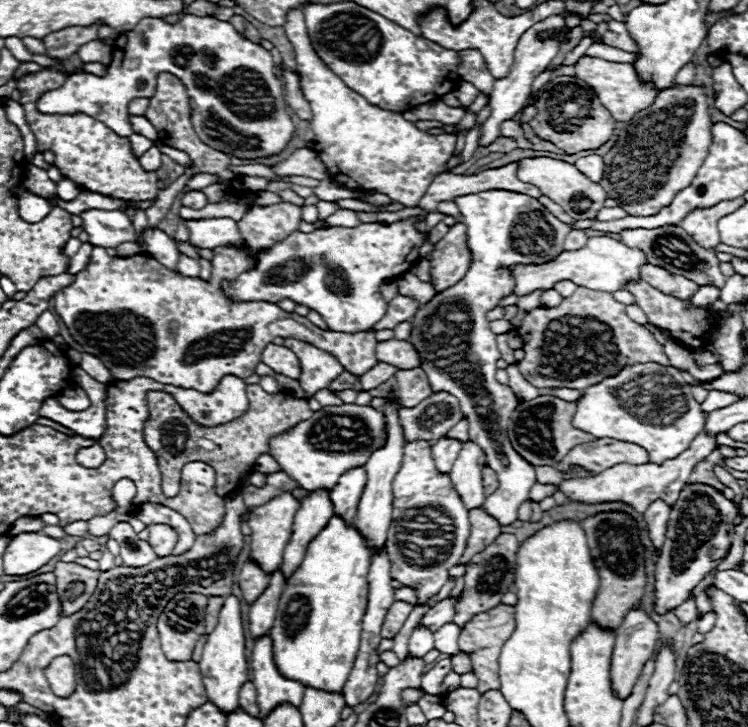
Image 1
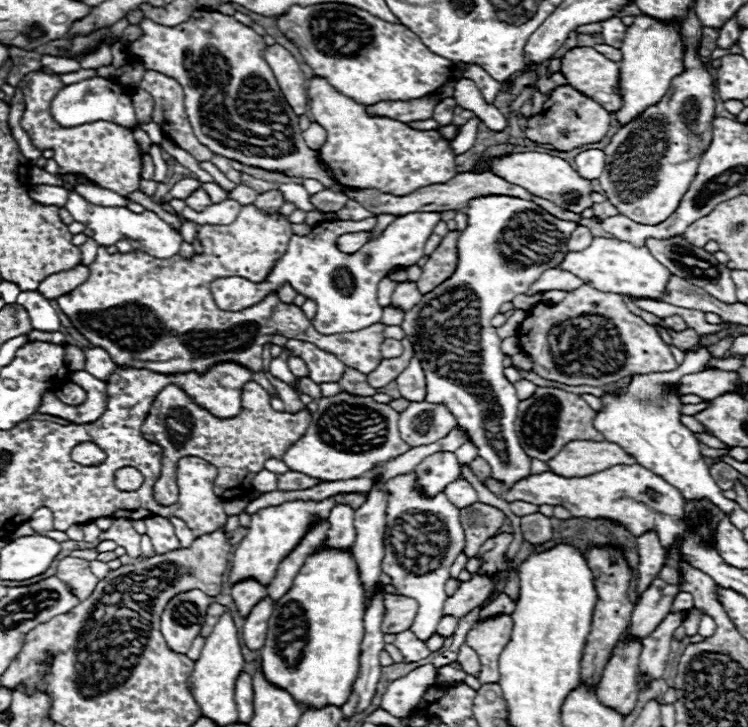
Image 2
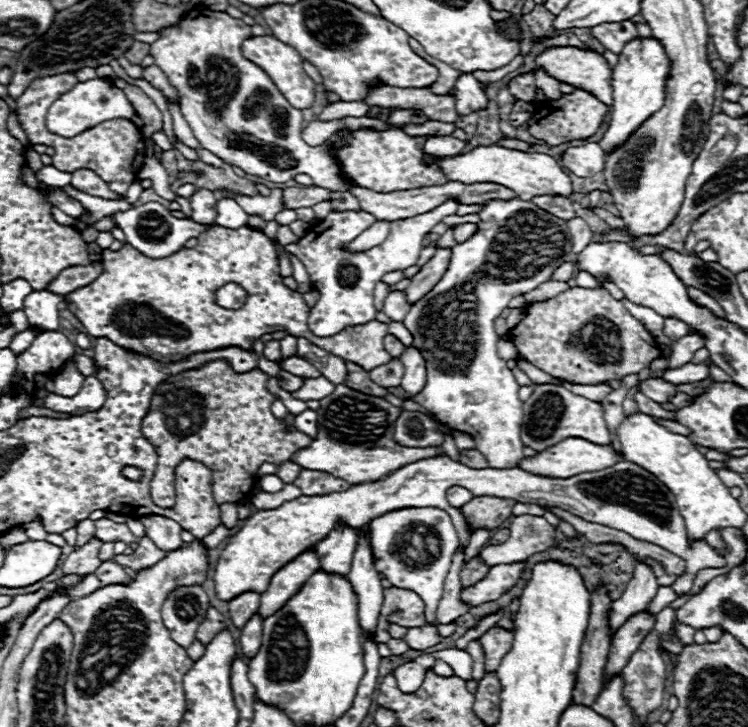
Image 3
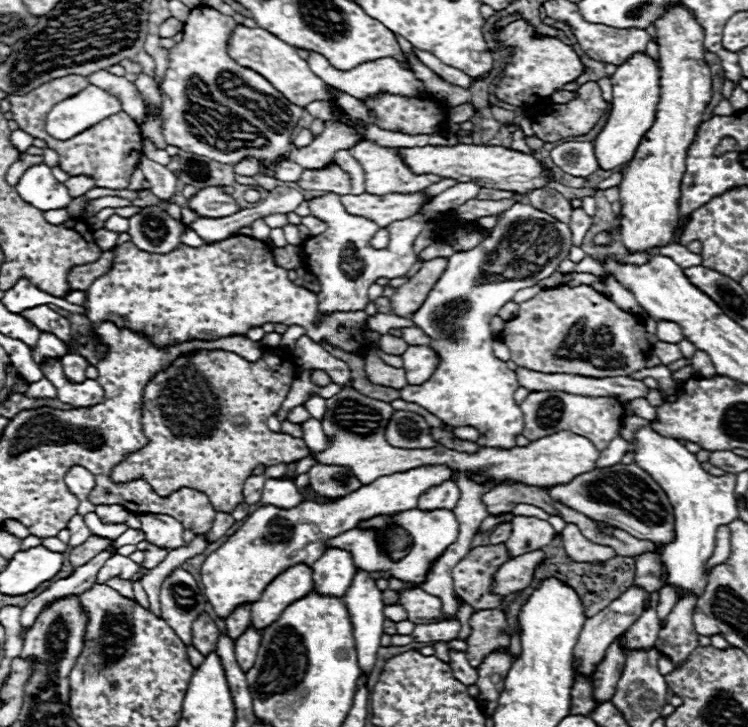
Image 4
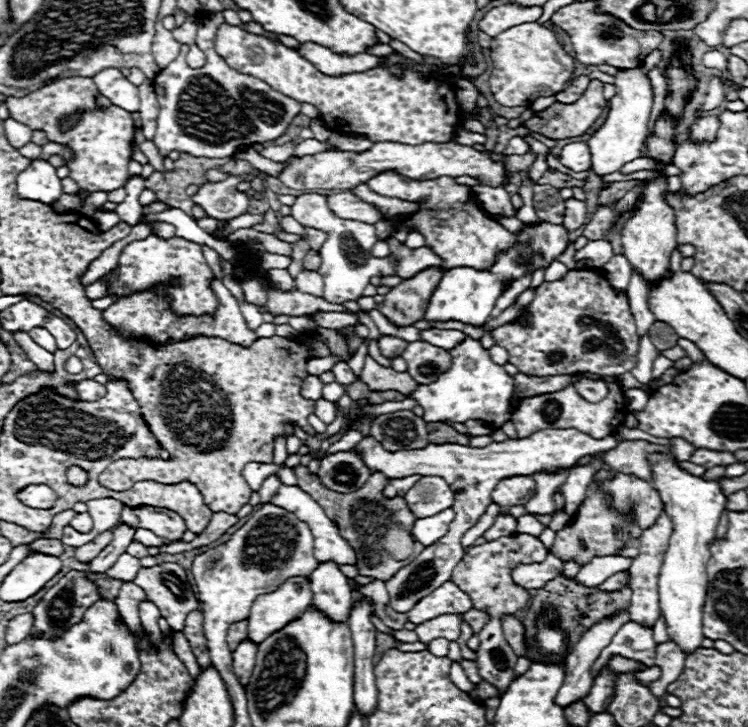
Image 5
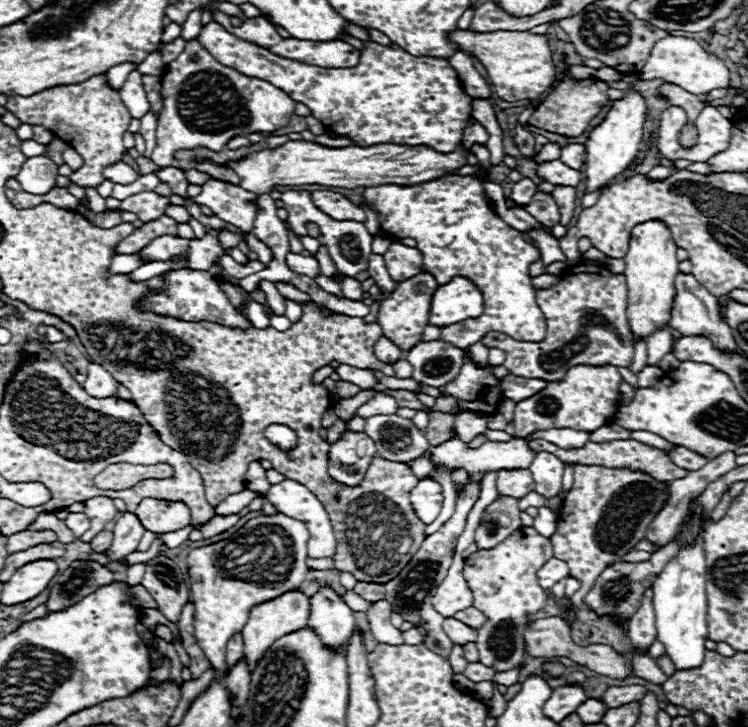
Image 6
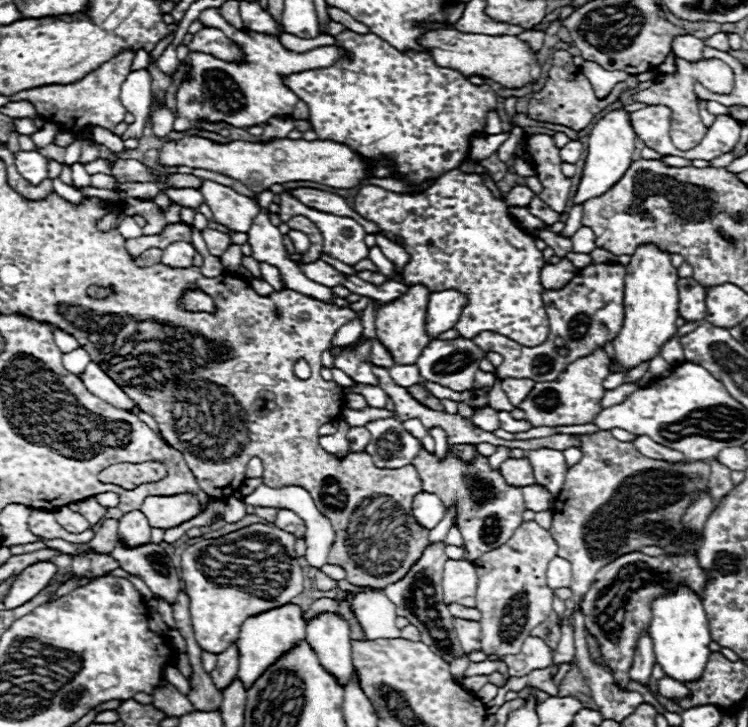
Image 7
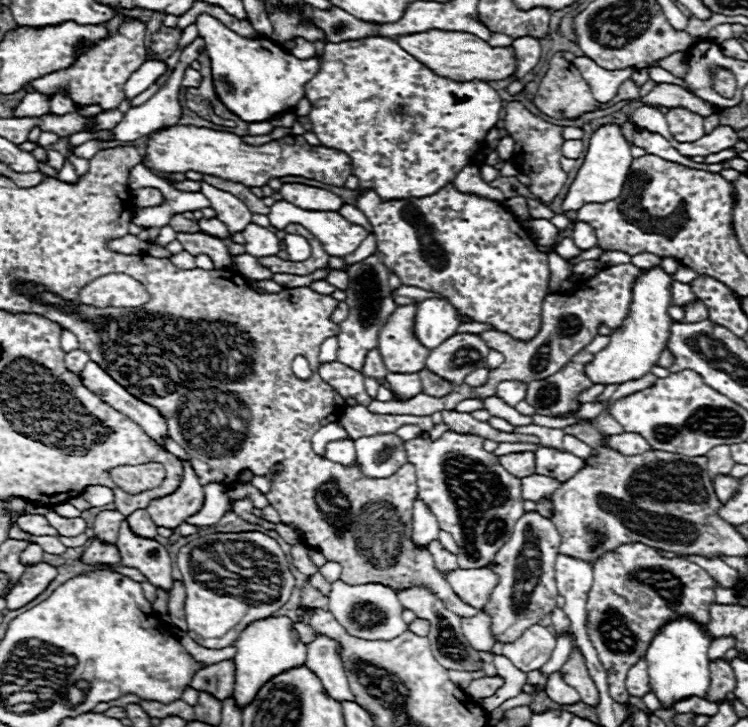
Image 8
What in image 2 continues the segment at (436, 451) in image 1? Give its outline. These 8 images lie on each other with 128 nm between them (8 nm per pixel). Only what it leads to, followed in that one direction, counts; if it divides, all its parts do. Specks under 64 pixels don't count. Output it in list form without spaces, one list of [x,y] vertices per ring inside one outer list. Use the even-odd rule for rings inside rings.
[[[436,452],[424,458],[414,472],[418,476],[418,490],[428,496],[436,496],[452,480],[458,480],[462,476],[454,452]]]

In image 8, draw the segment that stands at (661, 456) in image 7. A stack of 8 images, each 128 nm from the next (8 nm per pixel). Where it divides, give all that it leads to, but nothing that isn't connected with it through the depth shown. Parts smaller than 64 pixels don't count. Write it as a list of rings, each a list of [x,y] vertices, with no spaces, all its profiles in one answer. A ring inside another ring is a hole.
[[[622,432],[622,434],[608,436],[606,444],[608,444],[608,448],[614,448],[624,456],[634,456],[634,454],[642,454],[642,452],[650,450],[648,442],[640,434],[634,434],[634,432]]]

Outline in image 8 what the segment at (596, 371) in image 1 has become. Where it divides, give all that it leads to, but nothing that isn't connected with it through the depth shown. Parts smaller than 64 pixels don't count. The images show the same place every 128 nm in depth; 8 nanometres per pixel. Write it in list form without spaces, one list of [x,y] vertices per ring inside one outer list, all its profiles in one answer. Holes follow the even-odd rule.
[[[618,264],[618,266],[610,266],[604,268],[602,272],[598,272],[592,278],[586,278],[578,284],[576,292],[572,296],[568,294],[548,294],[544,298],[544,312],[542,312],[542,324],[540,324],[540,332],[524,342],[524,340],[516,340],[504,332],[498,330],[486,330],[480,334],[480,338],[484,338],[484,342],[502,352],[504,354],[504,364],[498,366],[496,370],[492,370],[488,374],[486,384],[482,386],[468,386],[468,384],[460,384],[454,386],[454,390],[442,398],[432,398],[426,394],[418,394],[412,400],[388,400],[388,402],[380,402],[374,400],[368,410],[370,412],[378,412],[378,414],[416,414],[416,416],[430,416],[438,410],[454,410],[458,402],[468,400],[468,398],[488,398],[494,396],[494,390],[500,382],[504,380],[518,380],[518,382],[532,382],[532,380],[542,380],[548,378],[552,374],[556,374],[560,368],[564,368],[570,358],[580,352],[586,344],[592,342],[592,338],[598,334],[598,324],[604,322],[608,324],[612,330],[618,328],[622,324],[622,320],[628,316],[630,312],[630,298],[632,298],[632,288],[636,278],[642,274],[640,268],[636,268],[634,264]]]

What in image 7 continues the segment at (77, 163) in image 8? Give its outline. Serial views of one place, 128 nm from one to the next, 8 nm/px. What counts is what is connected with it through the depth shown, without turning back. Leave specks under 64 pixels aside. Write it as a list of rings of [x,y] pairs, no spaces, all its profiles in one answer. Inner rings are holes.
[[[95,174],[91,175],[91,185],[96,188],[111,189],[113,190],[116,186],[116,179],[113,176],[106,174]]]

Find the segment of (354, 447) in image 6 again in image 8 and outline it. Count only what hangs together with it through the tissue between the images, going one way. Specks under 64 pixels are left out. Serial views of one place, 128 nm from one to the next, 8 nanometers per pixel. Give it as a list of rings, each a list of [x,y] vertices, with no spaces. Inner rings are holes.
[[[346,406],[344,414],[340,418],[340,424],[346,428],[352,440],[358,440],[362,436],[376,436],[376,434],[388,434],[396,432],[402,424],[414,422],[422,430],[432,430],[432,418],[430,416],[398,416],[398,414],[372,414],[366,406]]]

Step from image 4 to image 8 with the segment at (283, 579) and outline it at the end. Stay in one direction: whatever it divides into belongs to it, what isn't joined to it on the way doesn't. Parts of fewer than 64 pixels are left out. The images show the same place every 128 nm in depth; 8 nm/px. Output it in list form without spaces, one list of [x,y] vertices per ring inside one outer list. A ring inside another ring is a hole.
[[[270,616],[264,620],[258,620],[244,628],[240,638],[236,640],[236,656],[232,658],[236,668],[236,704],[244,708],[248,702],[256,698],[256,692],[280,672],[286,672],[288,668],[296,668],[306,662],[306,644],[300,642],[294,622],[286,616]]]

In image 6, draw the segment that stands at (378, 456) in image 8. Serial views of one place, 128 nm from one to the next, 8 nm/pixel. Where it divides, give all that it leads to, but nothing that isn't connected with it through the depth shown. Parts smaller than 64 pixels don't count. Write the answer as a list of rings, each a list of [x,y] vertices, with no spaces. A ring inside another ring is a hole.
[[[396,414],[368,418],[364,432],[374,440],[376,456],[390,462],[408,464],[430,448],[428,440],[412,420]]]

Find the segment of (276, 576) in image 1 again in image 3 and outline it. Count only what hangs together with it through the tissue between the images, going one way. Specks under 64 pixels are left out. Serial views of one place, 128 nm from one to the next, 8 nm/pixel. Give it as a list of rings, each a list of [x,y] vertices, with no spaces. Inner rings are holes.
[[[254,614],[242,628],[242,634],[240,634],[240,648],[242,648],[242,654],[248,656],[248,658],[254,658],[262,646],[262,618],[258,614]]]

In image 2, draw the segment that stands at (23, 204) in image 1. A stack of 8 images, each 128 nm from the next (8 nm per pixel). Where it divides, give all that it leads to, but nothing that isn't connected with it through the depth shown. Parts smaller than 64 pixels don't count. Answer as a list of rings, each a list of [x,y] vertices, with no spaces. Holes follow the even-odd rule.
[[[40,184],[40,186],[30,186],[30,196],[40,204],[54,204],[54,206],[62,208],[70,196],[70,190],[62,188],[62,186]]]

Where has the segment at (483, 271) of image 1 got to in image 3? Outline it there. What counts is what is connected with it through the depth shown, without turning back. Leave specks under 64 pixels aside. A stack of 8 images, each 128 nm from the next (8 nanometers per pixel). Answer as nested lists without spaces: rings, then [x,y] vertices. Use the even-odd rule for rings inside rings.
[[[512,198],[512,200],[492,200],[484,210],[478,212],[482,222],[478,224],[478,232],[452,248],[452,258],[448,270],[440,278],[440,282],[416,304],[412,304],[408,316],[404,318],[404,326],[414,336],[414,346],[420,348],[426,360],[428,380],[424,388],[416,396],[408,396],[404,400],[412,400],[432,414],[436,414],[450,428],[470,434],[476,440],[476,450],[482,452],[492,468],[516,468],[516,464],[524,458],[522,454],[522,402],[518,400],[518,382],[512,370],[506,366],[496,352],[498,334],[494,330],[494,320],[508,306],[510,298],[518,294],[526,294],[538,288],[542,282],[550,280],[552,272],[562,264],[572,260],[570,252],[570,234],[564,220],[536,208],[528,200]]]

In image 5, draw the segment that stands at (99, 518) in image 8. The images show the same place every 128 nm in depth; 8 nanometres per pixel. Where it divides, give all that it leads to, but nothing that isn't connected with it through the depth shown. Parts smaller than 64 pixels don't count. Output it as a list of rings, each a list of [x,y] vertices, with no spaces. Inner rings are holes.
[[[108,530],[108,532],[102,532],[100,536],[96,536],[96,540],[92,540],[92,542],[88,542],[88,544],[76,548],[76,558],[78,558],[80,562],[90,562],[90,560],[96,558],[110,542],[112,542],[112,532],[110,532],[110,530]]]

